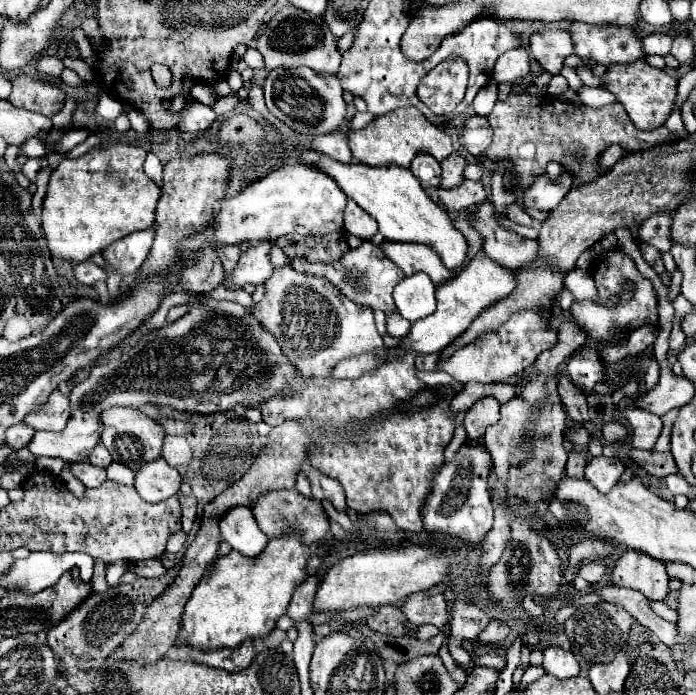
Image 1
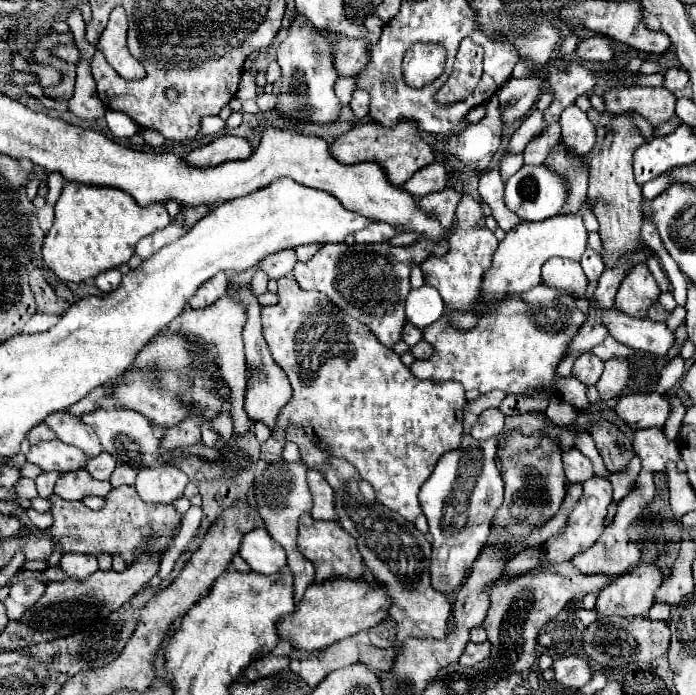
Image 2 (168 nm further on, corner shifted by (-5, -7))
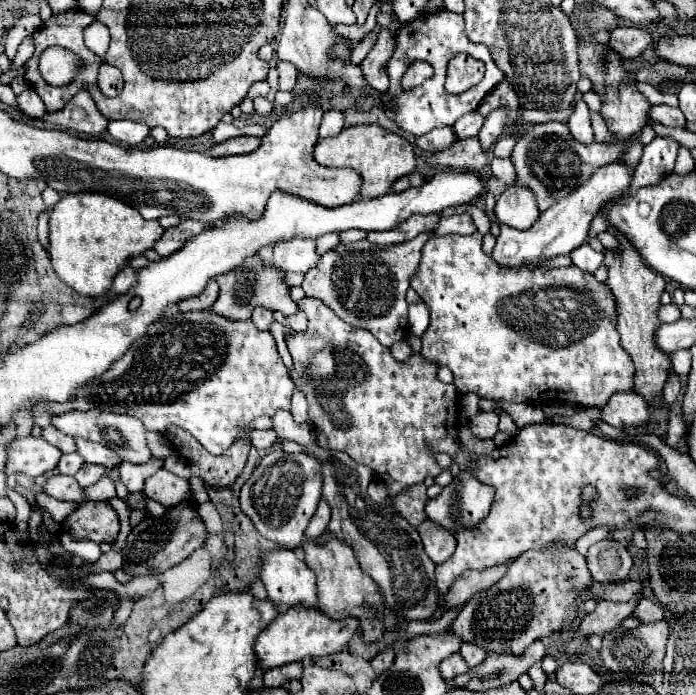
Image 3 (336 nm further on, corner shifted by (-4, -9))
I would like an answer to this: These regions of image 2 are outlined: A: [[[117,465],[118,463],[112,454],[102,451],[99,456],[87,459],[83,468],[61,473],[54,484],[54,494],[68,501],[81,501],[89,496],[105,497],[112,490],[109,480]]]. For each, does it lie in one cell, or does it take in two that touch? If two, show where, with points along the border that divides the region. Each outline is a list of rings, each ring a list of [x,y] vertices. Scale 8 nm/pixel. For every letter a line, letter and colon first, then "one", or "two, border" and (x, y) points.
A: two, border (84, 466), (96, 479), (108, 481)

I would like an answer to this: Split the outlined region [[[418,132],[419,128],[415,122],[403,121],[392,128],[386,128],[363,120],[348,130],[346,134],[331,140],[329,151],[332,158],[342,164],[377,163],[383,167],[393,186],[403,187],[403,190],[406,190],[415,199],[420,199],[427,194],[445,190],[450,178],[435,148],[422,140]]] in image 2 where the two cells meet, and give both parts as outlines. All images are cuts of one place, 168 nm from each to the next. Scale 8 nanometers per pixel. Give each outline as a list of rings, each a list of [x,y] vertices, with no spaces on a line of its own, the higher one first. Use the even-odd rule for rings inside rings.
[[[363,120],[353,126],[346,134],[342,134],[330,141],[329,151],[332,158],[342,164],[352,165],[374,162],[383,167],[393,186],[403,187],[403,184],[416,171],[428,164],[439,160],[439,154],[431,144],[422,140],[419,128],[415,122],[403,121],[392,128],[379,126],[376,123]]]
[[[437,160],[433,164],[428,164],[428,166],[416,171],[403,184],[403,190],[406,190],[415,199],[420,199],[427,194],[445,190],[448,187],[449,179],[446,167],[440,160]]]

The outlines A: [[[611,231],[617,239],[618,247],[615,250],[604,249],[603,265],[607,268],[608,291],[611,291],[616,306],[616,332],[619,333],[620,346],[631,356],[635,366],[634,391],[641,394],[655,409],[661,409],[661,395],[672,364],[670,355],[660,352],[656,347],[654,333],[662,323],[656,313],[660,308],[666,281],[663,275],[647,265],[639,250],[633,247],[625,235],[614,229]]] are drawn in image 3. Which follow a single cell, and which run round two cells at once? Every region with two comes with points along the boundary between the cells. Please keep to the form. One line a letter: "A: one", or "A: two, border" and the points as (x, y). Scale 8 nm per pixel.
A: one

